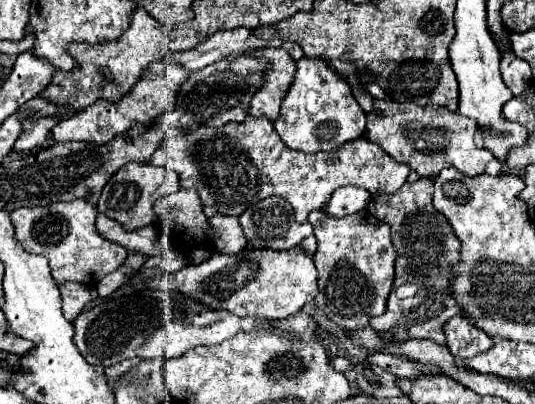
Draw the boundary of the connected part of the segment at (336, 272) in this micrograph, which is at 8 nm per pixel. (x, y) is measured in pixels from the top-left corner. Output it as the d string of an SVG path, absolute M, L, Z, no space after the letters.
M322 211L310 213L310 223L318 239L314 263L318 269L318 297L316 307L324 311L336 325L346 329L364 329L370 317L386 311L386 301L394 281L394 247L390 241L390 227L362 211L342 219L328 217Z

